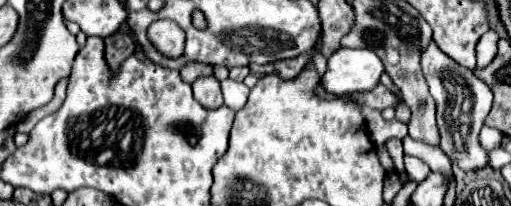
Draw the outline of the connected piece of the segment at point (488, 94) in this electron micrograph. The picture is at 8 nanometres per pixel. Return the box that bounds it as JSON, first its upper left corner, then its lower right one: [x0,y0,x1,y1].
[422,43,492,173]

